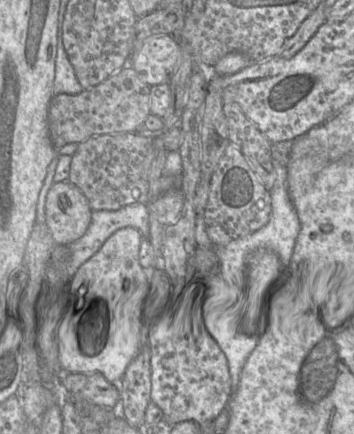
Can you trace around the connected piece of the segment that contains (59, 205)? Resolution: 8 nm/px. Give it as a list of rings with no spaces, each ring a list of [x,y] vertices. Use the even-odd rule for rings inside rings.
[[[68,180],[52,184],[45,201],[45,223],[56,245],[74,246],[86,233],[92,211],[83,193]]]

